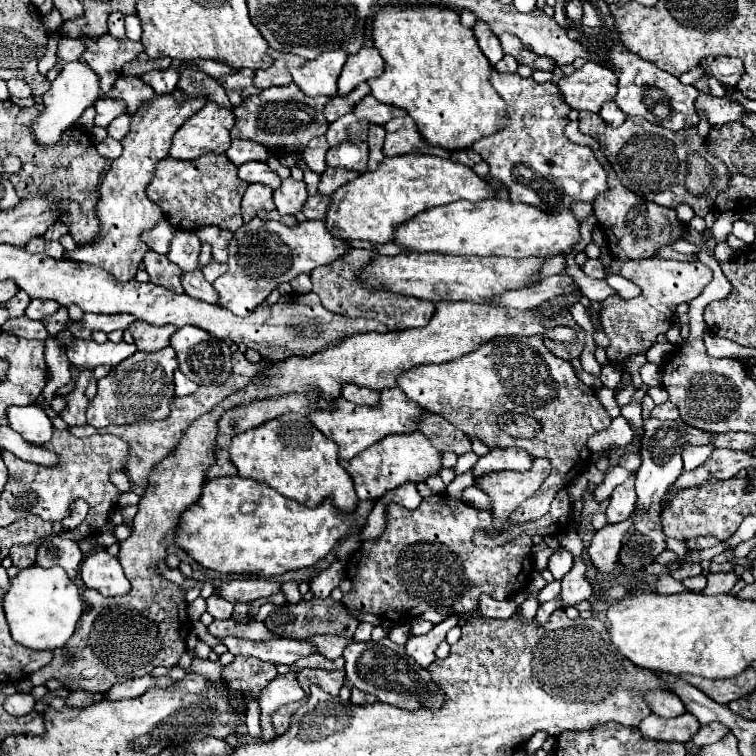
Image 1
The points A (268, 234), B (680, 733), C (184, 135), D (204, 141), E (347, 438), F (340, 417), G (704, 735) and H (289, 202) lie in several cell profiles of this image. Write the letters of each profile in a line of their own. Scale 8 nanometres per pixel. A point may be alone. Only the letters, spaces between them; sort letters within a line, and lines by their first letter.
A
B
C D
E F
G
H

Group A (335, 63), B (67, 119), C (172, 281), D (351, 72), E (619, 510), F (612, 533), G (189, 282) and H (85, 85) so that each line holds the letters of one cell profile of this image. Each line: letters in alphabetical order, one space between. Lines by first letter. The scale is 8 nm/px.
A
B H
C
D
E
F
G

